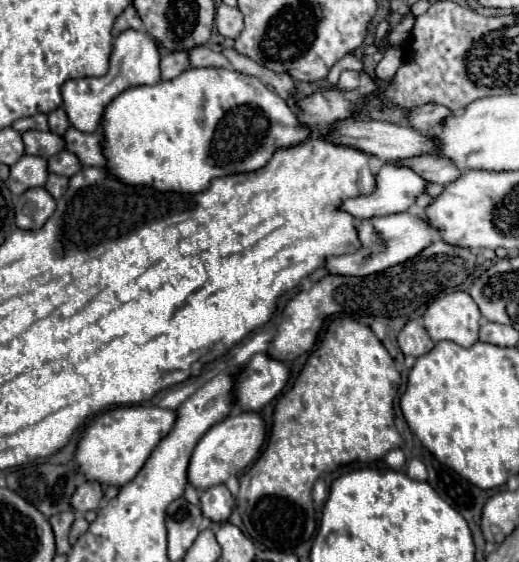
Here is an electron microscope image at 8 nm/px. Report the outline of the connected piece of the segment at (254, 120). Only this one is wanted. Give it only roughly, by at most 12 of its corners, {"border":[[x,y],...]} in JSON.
{"border":[[189,68],[101,124],[127,186],[203,192],[311,134],[253,76]]}

